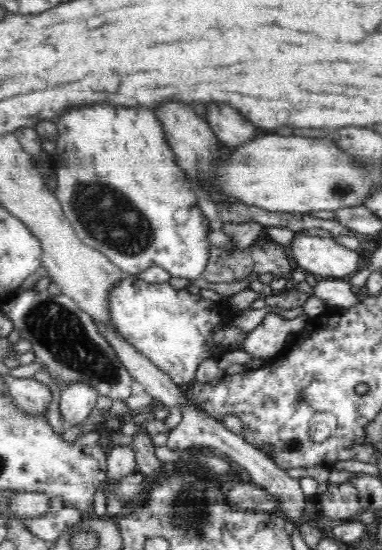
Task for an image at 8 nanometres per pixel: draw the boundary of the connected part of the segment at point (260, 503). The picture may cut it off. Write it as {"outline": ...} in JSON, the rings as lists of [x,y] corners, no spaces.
{"outline":[[[237,482],[229,488],[229,502],[244,509],[267,510],[277,512],[278,499],[264,487],[253,482]]]}

